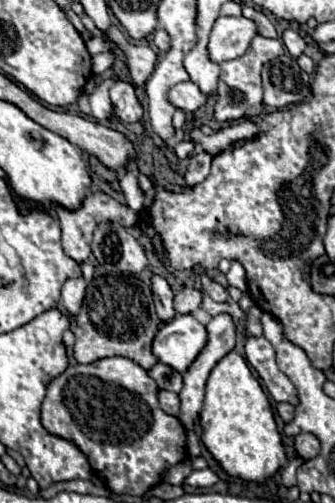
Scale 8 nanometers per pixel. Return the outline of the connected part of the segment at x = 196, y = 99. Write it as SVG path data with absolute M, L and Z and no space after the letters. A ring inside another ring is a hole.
M193 81L173 85L169 89L169 101L187 113L201 109L207 103L207 99L203 97L203 93L199 93L199 87Z

